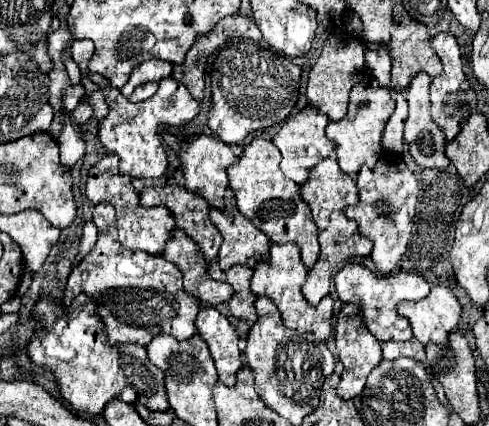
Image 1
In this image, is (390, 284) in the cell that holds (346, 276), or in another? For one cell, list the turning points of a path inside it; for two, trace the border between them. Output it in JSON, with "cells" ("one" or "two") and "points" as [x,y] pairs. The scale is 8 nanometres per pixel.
{"cells":"one","points":[[368,281]]}

